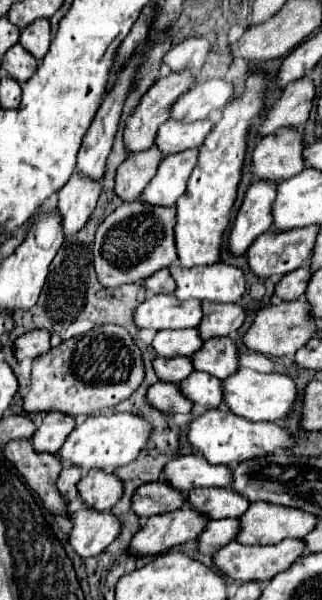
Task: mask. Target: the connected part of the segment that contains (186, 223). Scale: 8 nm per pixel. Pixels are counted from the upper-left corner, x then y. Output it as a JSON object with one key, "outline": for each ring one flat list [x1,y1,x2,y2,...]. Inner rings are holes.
{"outline":[[252,74,246,80,246,92,224,108,222,120,212,128,204,146,200,146,196,168,190,174,186,192,176,202,176,250,180,266,204,266,220,260,222,234,230,222,230,210,236,200,236,186,246,154,246,130,260,114,266,84,264,78]]}

